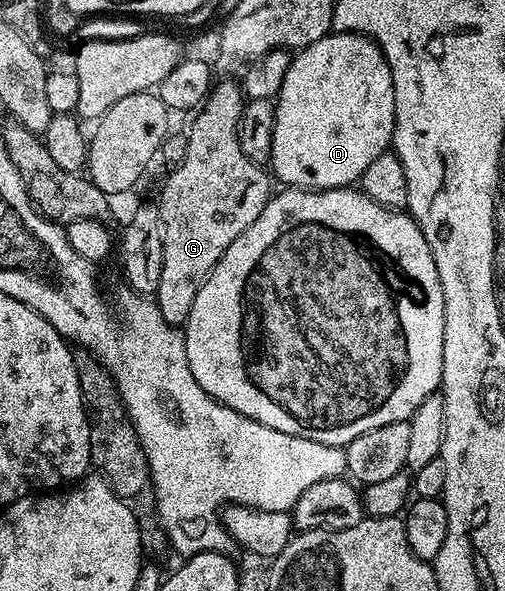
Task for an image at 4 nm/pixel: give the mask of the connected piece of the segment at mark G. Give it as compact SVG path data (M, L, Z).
M219 79L211 87L208 99L197 109L195 120L186 132L187 149L183 161L170 172L171 176L162 188L162 197L156 200L164 242L164 262L160 266L156 303L162 317L175 326L185 325L200 286L209 278L216 262L220 262L224 250L228 250L228 246L232 246L232 242L236 242L236 238L240 238L240 234L260 218L272 195L271 173L265 167L253 164L240 146L238 127L242 125L243 107L241 83Z

